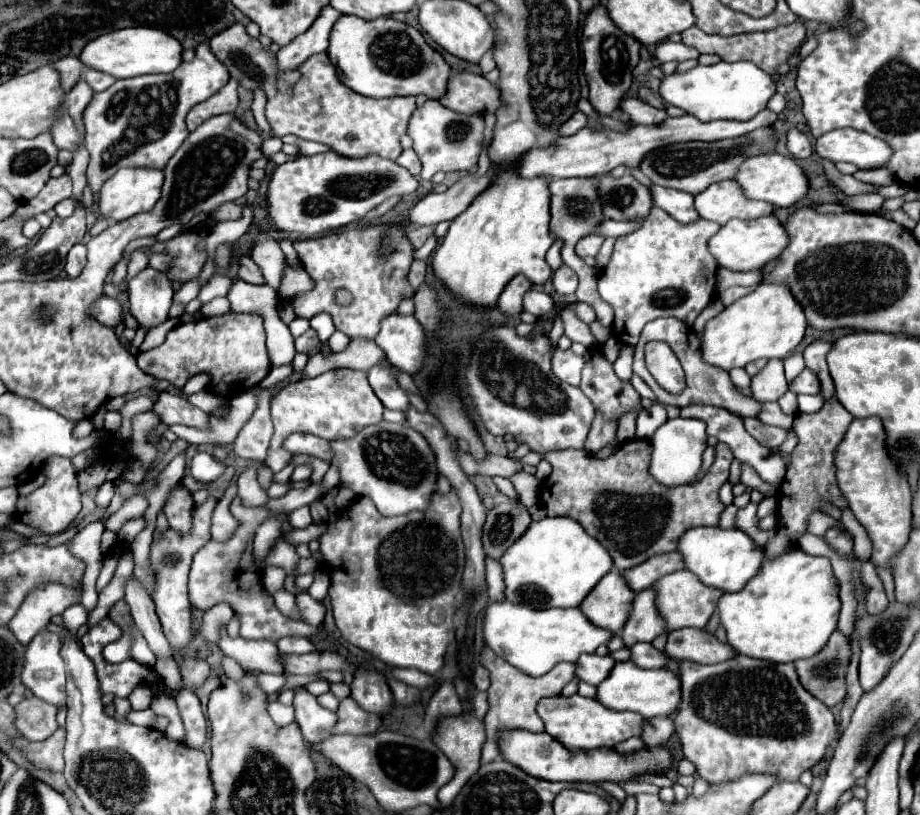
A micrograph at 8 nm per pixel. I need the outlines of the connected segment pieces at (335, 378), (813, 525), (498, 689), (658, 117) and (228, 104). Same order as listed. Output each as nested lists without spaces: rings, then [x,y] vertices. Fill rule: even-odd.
[[[331,370],[311,380],[299,380],[287,384],[277,398],[271,402],[271,418],[275,426],[275,434],[271,440],[269,456],[265,464],[279,472],[289,462],[289,452],[281,448],[283,440],[293,432],[307,432],[315,434],[323,440],[337,440],[337,438],[351,438],[365,426],[377,424],[383,418],[383,406],[381,400],[373,394],[365,372],[357,370]]]
[[[817,511],[812,513],[808,519],[807,532],[823,537],[829,528],[835,528],[835,526],[839,526],[845,532],[845,526],[839,520]]]
[[[483,644],[479,662],[489,670],[491,674],[491,688],[489,688],[489,712],[485,714],[483,722],[485,722],[485,732],[489,740],[497,740],[503,730],[529,730],[529,732],[541,732],[543,730],[543,722],[535,712],[535,706],[541,698],[545,696],[557,696],[561,694],[563,686],[567,682],[573,680],[575,676],[575,664],[571,662],[561,662],[557,664],[551,672],[547,672],[545,676],[533,678],[527,676],[525,672],[513,668],[511,664],[507,664],[503,658],[499,658],[489,646]]]
[[[625,98],[621,102],[621,110],[627,112],[633,122],[643,124],[643,126],[657,126],[657,124],[661,124],[667,118],[665,110],[653,108],[647,102],[637,100],[637,98]]]
[[[231,78],[225,88],[221,88],[217,94],[213,94],[211,98],[207,98],[205,102],[197,104],[197,106],[187,114],[187,128],[189,128],[189,130],[195,130],[201,122],[209,120],[211,116],[235,114],[237,104],[239,104],[237,86],[239,86],[239,82]]]

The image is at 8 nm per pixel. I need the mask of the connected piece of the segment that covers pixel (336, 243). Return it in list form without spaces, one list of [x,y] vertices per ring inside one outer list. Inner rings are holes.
[[[371,224],[361,230],[341,230],[319,238],[307,238],[293,242],[297,256],[309,276],[315,280],[315,288],[309,294],[293,298],[291,306],[297,316],[313,318],[319,312],[333,316],[335,328],[347,336],[375,338],[381,318],[395,312],[403,298],[413,296],[413,288],[407,282],[407,272],[413,262],[415,248],[407,238],[405,226]],[[345,288],[353,294],[351,306],[335,304],[335,290]]]

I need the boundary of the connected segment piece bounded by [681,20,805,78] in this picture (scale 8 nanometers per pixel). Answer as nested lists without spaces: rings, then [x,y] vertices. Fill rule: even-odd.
[[[801,20],[789,24],[789,26],[781,26],[769,32],[751,32],[751,34],[739,34],[739,36],[717,36],[717,34],[705,34],[699,28],[689,28],[681,34],[681,42],[687,46],[693,46],[699,50],[699,54],[717,54],[721,60],[725,62],[739,62],[739,60],[749,60],[753,64],[757,64],[761,70],[765,70],[769,76],[777,76],[777,68],[779,64],[785,64],[795,50],[803,44],[805,40],[805,26]]]

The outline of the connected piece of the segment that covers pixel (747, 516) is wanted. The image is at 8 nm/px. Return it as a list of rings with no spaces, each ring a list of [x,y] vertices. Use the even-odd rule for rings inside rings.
[[[750,501],[745,508],[741,508],[739,512],[737,512],[737,528],[739,530],[743,530],[743,532],[747,532],[759,546],[765,546],[765,542],[769,540],[769,536],[775,532],[775,530],[769,530],[769,532],[763,532],[763,530],[759,530],[757,528],[757,504]]]

